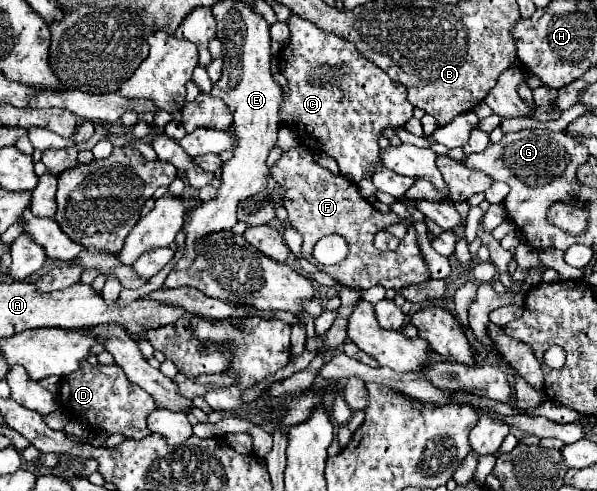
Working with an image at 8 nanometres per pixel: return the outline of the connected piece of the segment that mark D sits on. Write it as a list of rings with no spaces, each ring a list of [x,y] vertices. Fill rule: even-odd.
[[[86,359],[80,369],[66,375],[60,383],[60,405],[72,417],[86,421],[90,429],[102,433],[120,433],[124,439],[144,439],[150,435],[146,417],[156,409],[155,401],[142,388],[133,385],[118,365],[90,365]]]

